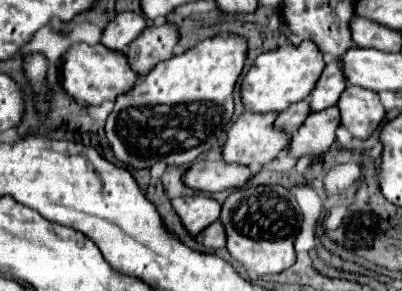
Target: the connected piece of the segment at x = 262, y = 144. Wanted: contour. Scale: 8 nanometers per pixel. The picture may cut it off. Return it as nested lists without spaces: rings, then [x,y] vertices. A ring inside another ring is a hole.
[[[244,112],[228,130],[228,138],[224,144],[224,160],[234,164],[244,164],[258,172],[262,166],[270,164],[282,150],[288,148],[288,134],[280,134],[280,130],[272,130],[272,118],[276,114],[250,114]]]

